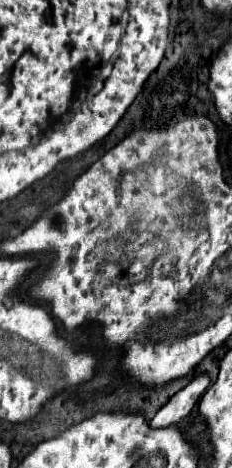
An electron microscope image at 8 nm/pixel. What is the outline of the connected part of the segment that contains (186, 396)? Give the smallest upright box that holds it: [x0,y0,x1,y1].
[151,375,211,427]

